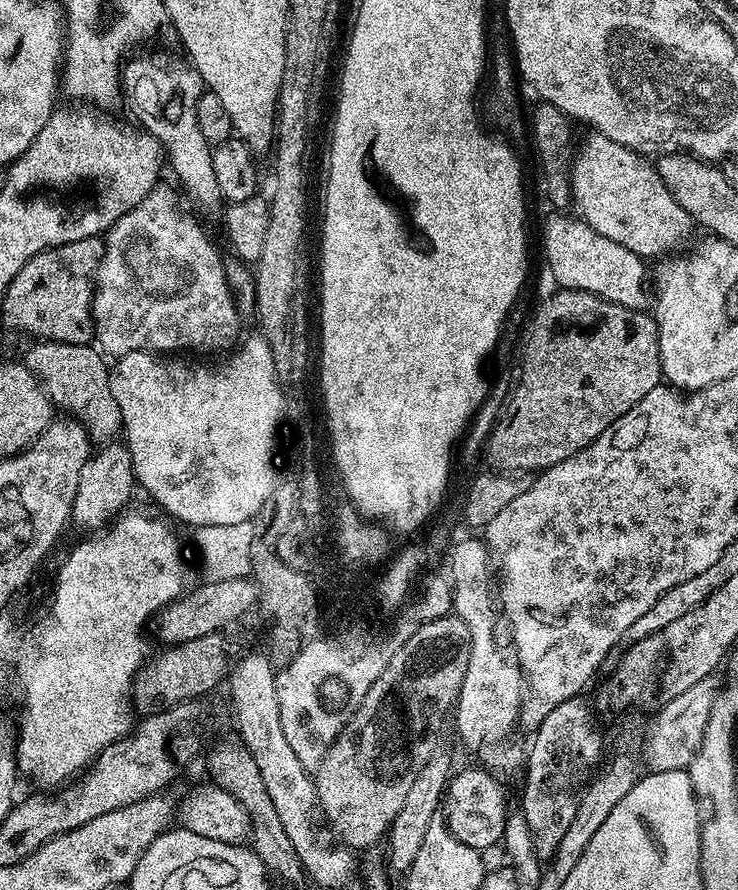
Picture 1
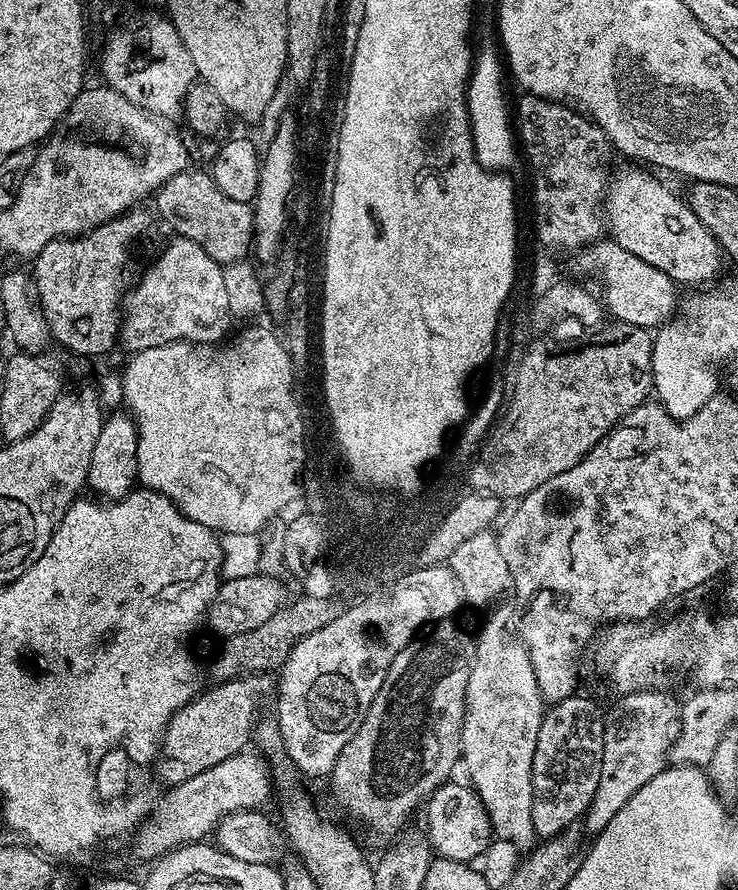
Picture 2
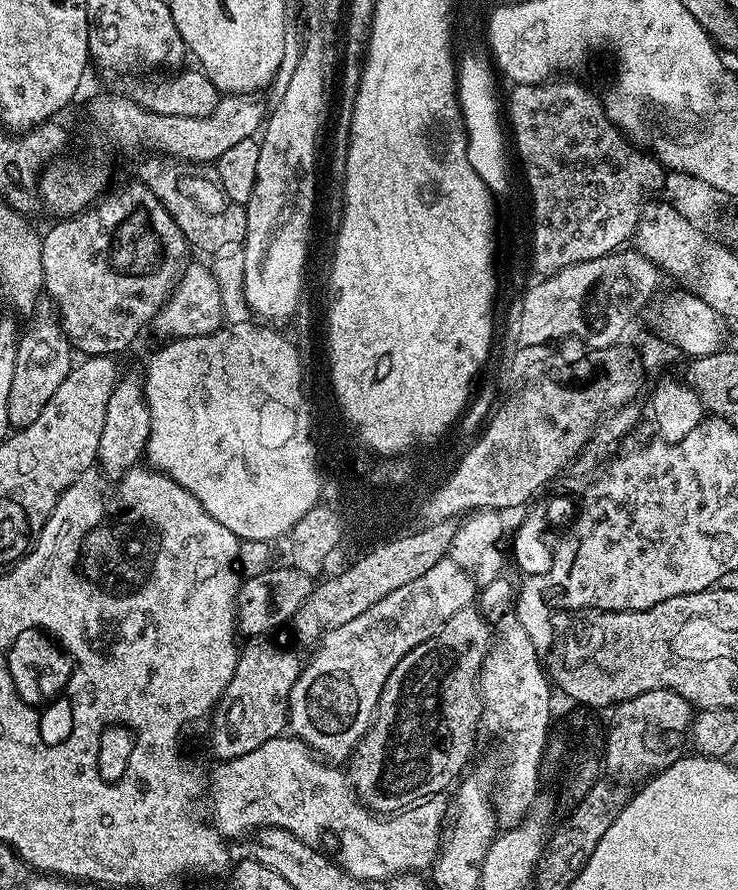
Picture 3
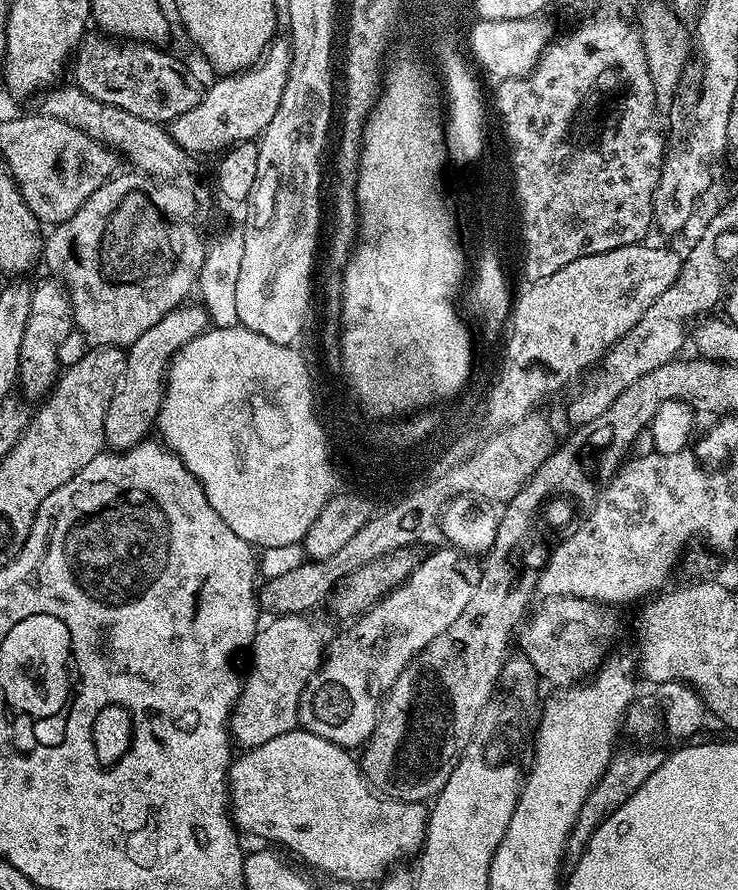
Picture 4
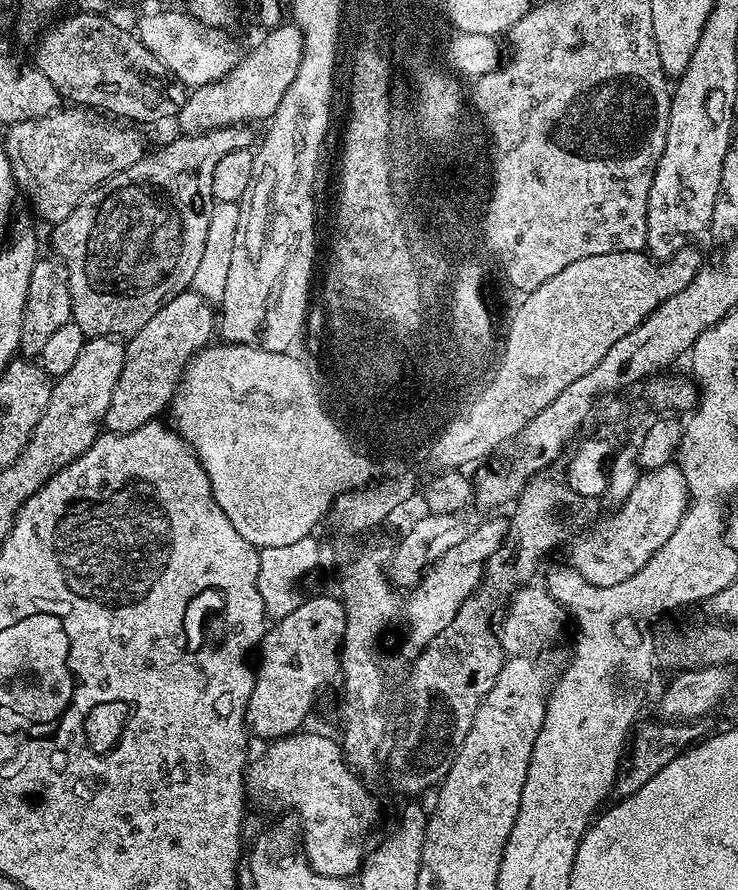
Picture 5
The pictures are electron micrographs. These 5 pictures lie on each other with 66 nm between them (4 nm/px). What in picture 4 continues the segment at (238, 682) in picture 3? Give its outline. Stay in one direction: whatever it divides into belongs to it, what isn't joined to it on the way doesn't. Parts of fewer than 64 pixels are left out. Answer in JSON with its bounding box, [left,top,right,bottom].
[230,614,334,749]

